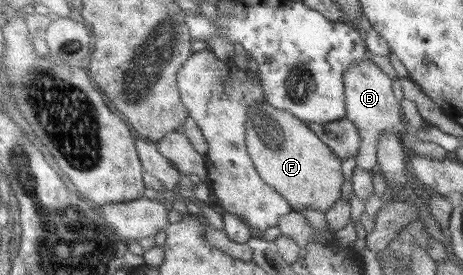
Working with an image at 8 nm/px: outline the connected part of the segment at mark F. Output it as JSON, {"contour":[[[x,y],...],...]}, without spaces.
{"contour":[[[265,101],[247,107],[245,147],[258,176],[291,206],[293,211],[311,208],[324,214],[340,196],[342,172],[340,159],[299,118],[278,110]]]}

